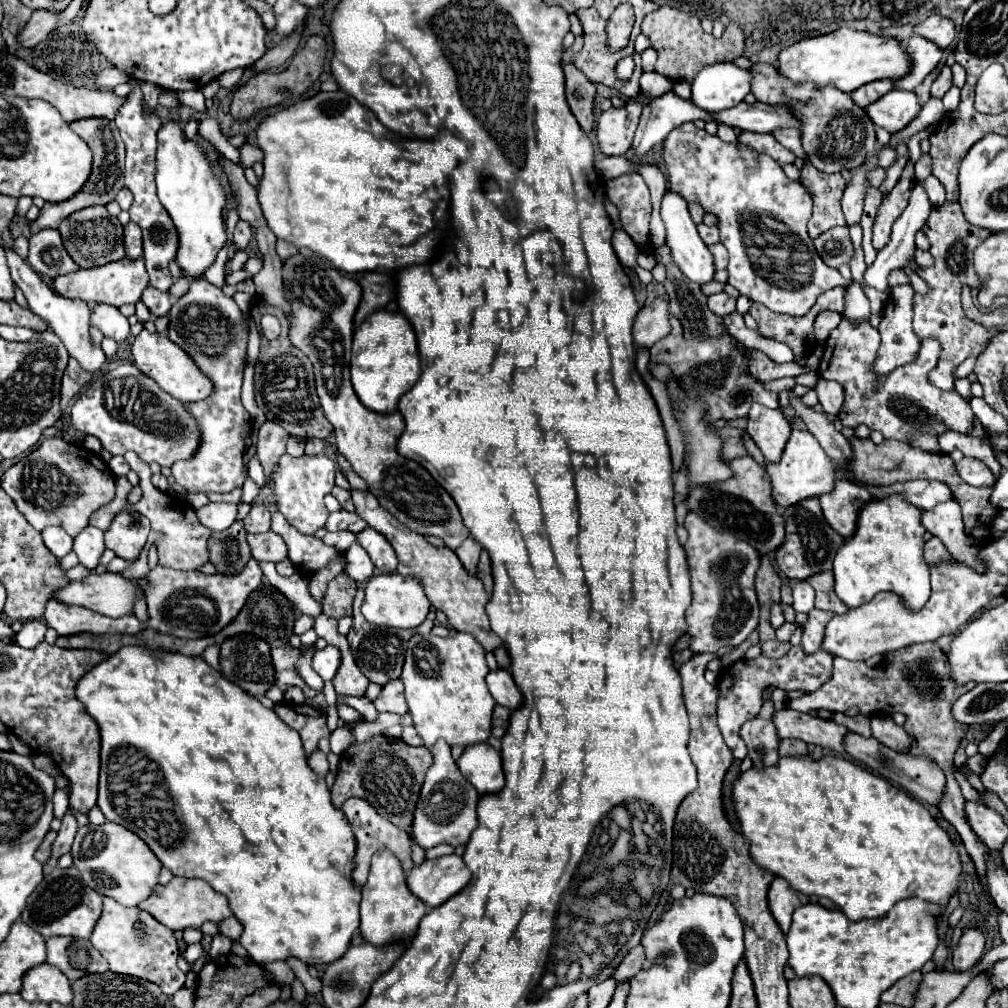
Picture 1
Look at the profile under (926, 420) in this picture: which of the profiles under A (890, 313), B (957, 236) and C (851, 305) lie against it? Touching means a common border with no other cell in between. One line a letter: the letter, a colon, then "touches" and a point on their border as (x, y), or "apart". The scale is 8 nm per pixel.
A: touches (897, 366)
B: touches (936, 364)
C: touches (853, 321)

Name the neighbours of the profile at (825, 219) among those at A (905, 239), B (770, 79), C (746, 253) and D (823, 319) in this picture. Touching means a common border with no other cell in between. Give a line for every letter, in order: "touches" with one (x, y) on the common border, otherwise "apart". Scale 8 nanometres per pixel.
A: apart
B: touches (821, 170)
C: touches (811, 208)
D: apart

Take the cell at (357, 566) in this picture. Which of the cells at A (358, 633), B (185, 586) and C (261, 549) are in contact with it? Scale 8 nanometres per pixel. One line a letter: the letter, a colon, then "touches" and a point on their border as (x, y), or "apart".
A: apart
B: apart
C: apart

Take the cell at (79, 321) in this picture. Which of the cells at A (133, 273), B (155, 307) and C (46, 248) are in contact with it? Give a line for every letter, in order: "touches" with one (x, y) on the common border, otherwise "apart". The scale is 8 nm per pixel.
A: touches (70, 298)
B: apart
C: touches (32, 268)

